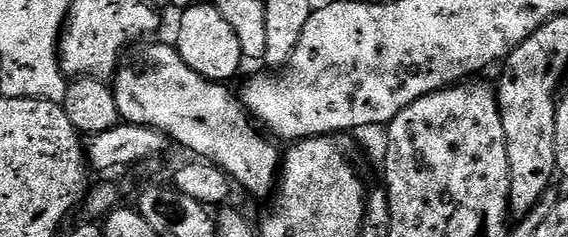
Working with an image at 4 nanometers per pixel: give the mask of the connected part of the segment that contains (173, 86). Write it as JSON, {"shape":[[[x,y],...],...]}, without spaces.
{"shape":[[[173,44],[145,45],[138,47],[143,49],[136,50],[131,57],[129,54],[112,78],[119,118],[128,125],[147,125],[159,129],[173,142],[175,140],[184,148],[191,149],[195,158],[220,166],[237,188],[239,185],[247,189],[254,197],[269,198],[275,192],[280,176],[280,149],[278,153],[277,147],[273,145],[275,142],[266,141],[267,134],[252,120],[235,90],[233,93],[229,84],[209,81],[196,75],[196,71],[184,63]]]}

